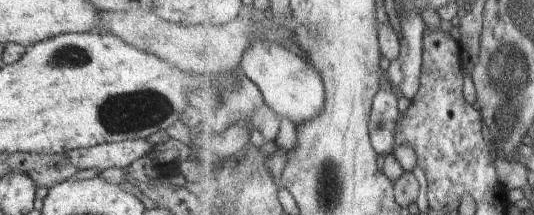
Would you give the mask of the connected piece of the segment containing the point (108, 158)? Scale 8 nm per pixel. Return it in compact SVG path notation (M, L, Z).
M130 139L119 143L98 143L97 145L79 148L66 152L68 162L74 168L96 169L103 171L106 168L124 168L140 156L148 155L153 148L150 142L139 139Z

